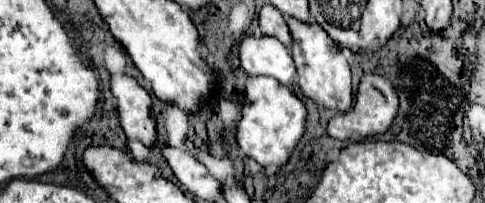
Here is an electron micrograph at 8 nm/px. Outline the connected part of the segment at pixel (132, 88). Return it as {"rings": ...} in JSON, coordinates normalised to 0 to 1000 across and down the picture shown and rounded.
{"rings":[[[231,369],[231,468],[239,478],[260,675],[313,734],[322,704],[322,596],[313,586],[313,488],[305,448],[268,369]]]}

